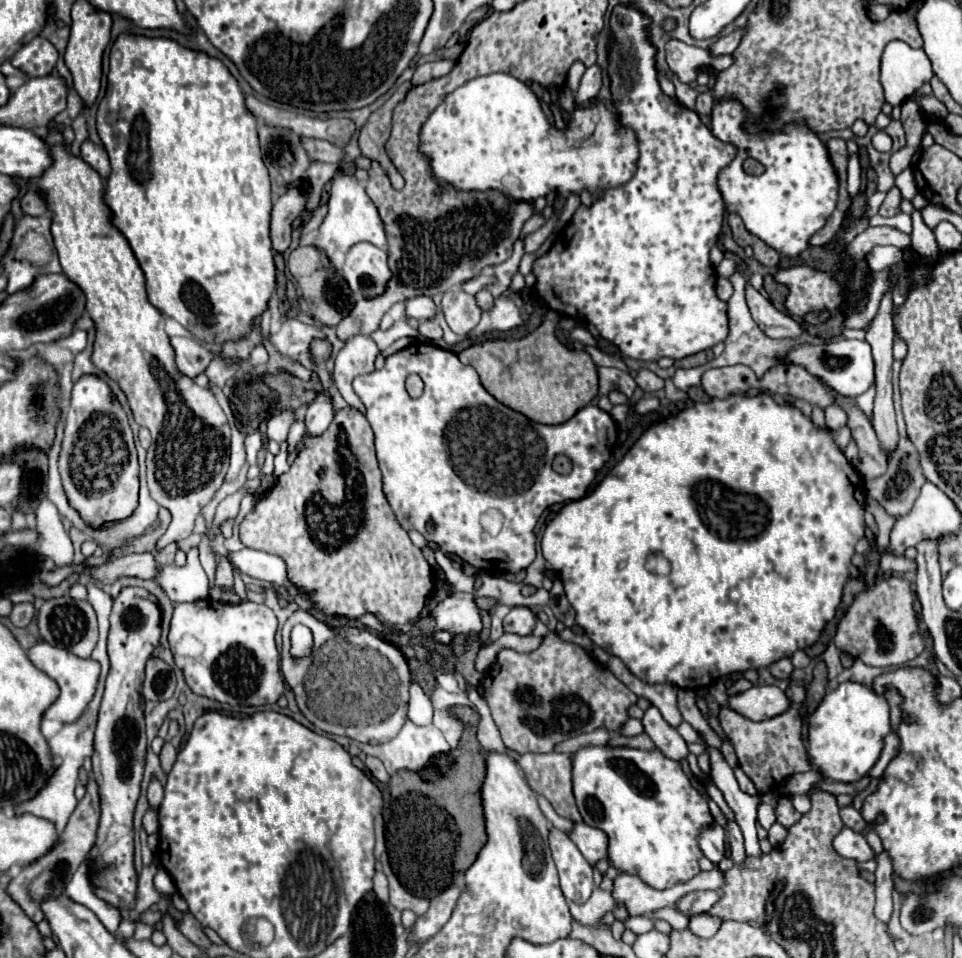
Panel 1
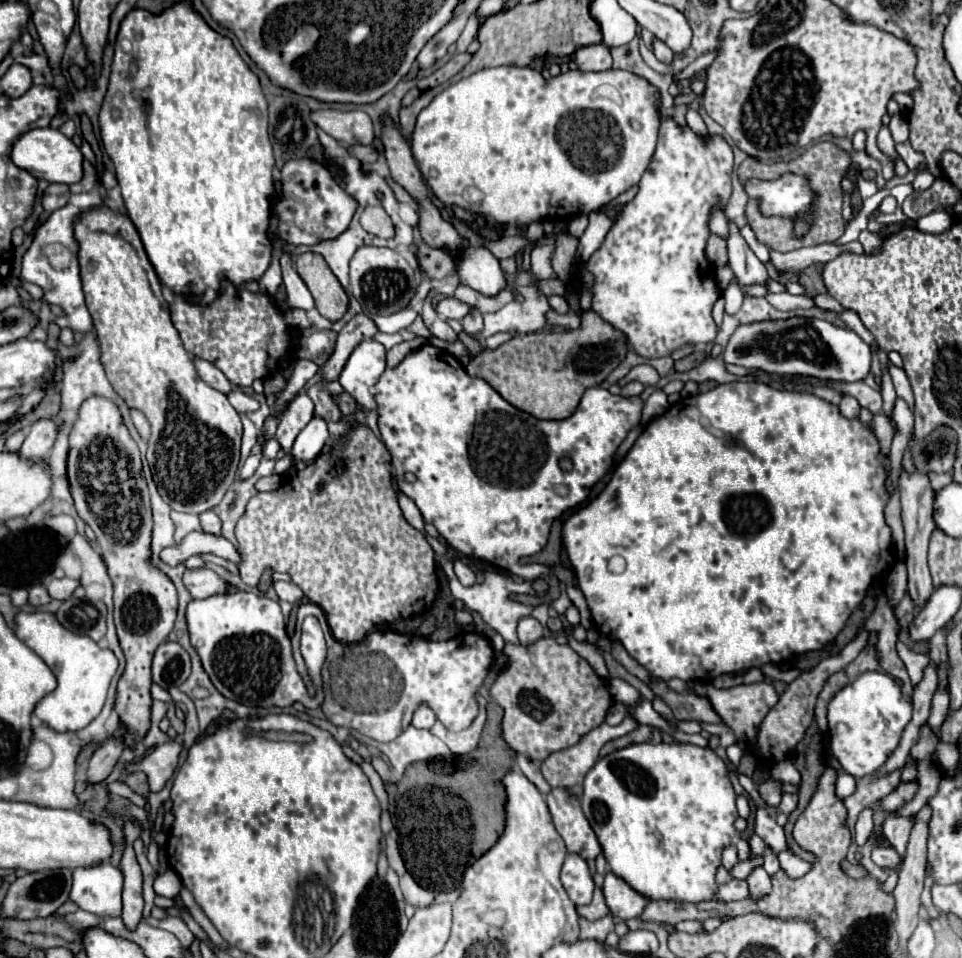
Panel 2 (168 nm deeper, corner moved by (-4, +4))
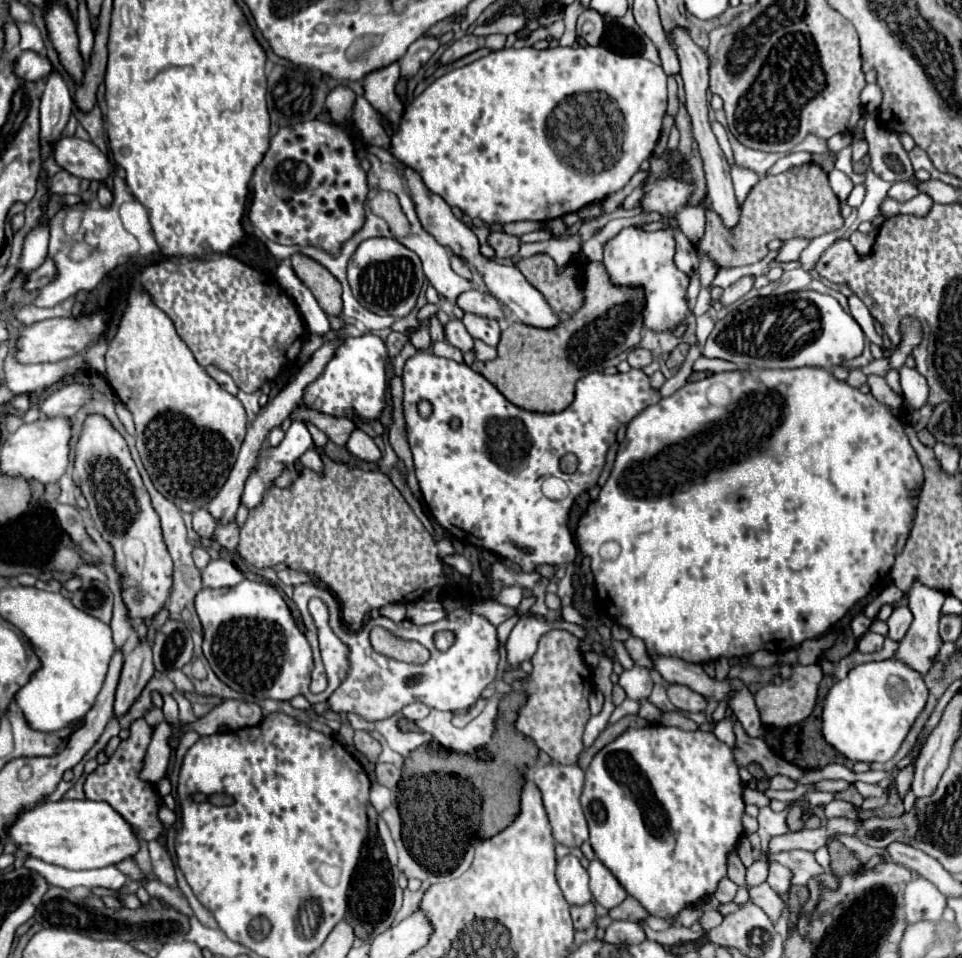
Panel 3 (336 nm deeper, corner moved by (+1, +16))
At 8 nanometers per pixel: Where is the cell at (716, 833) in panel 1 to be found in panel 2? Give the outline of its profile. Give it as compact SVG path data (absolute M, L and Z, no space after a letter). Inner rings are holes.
M728 846L722 854L722 866L730 872L734 866L738 864L738 854L736 854L736 848L734 846Z

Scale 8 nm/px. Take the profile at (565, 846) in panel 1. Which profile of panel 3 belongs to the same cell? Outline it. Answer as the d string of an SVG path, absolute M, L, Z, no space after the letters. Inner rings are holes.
M565 856L557 862L557 882L569 904L587 904L591 900L587 870L575 856Z

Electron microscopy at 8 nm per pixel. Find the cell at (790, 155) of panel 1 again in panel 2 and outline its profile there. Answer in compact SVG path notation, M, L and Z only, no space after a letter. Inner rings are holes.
M784 174L778 180L748 180L746 192L760 202L766 216L794 218L812 204L812 190L806 180L796 174Z

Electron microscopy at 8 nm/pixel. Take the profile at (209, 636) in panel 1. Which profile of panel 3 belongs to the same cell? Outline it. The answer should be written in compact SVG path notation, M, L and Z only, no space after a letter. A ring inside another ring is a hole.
M243 580L231 588L203 588L195 596L195 610L203 626L203 654L217 678L235 692L273 700L291 700L301 694L311 704L319 704L325 702L343 680L343 674L329 676L325 692L309 692L313 670L309 642L295 626L285 600L271 584Z

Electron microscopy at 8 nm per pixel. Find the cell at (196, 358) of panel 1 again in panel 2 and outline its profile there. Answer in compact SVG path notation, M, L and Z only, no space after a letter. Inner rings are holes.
M194 358L194 366L198 370L198 376L208 384L212 386L214 390L222 392L222 394L228 394L232 390L232 384L228 382L228 378L214 366L214 364L208 364L206 360L200 360L200 358Z

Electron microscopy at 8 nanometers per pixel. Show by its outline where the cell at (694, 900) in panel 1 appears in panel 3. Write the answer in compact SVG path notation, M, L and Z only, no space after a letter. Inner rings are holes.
M753 862L753 866L747 868L745 880L747 880L747 888L753 888L753 886L765 882L767 880L767 862Z

